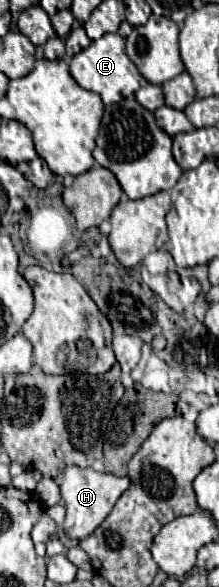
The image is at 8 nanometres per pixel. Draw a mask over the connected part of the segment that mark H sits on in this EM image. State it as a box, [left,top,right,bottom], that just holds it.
[60,442,130,539]

